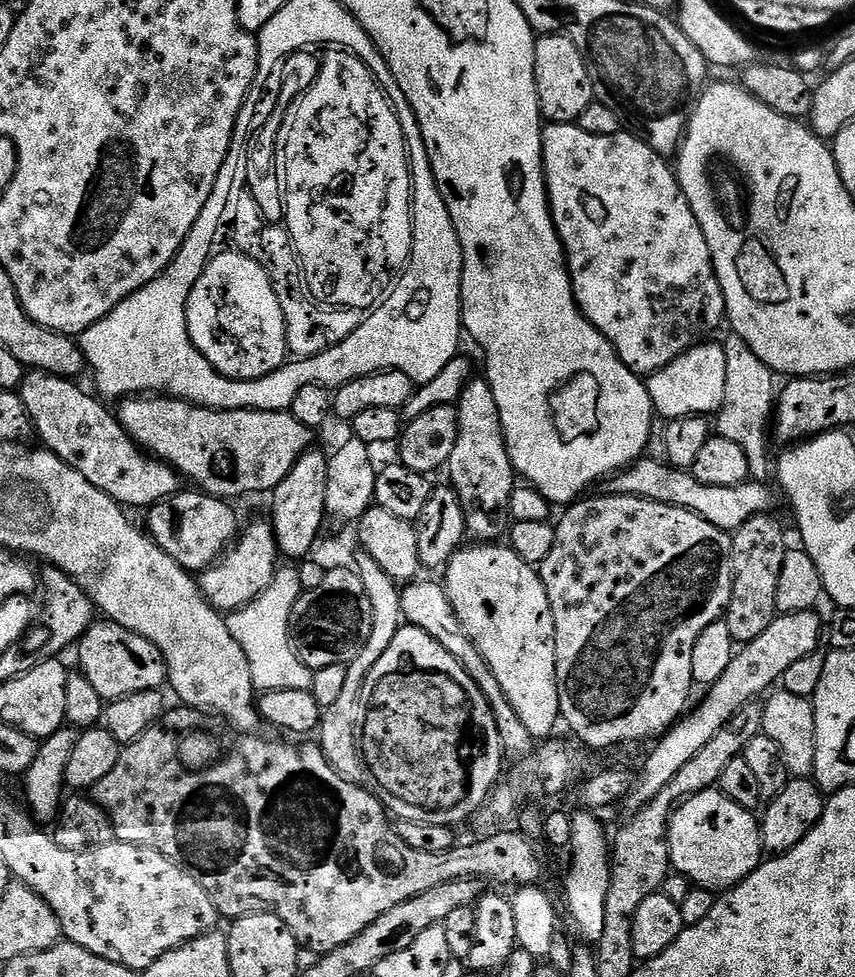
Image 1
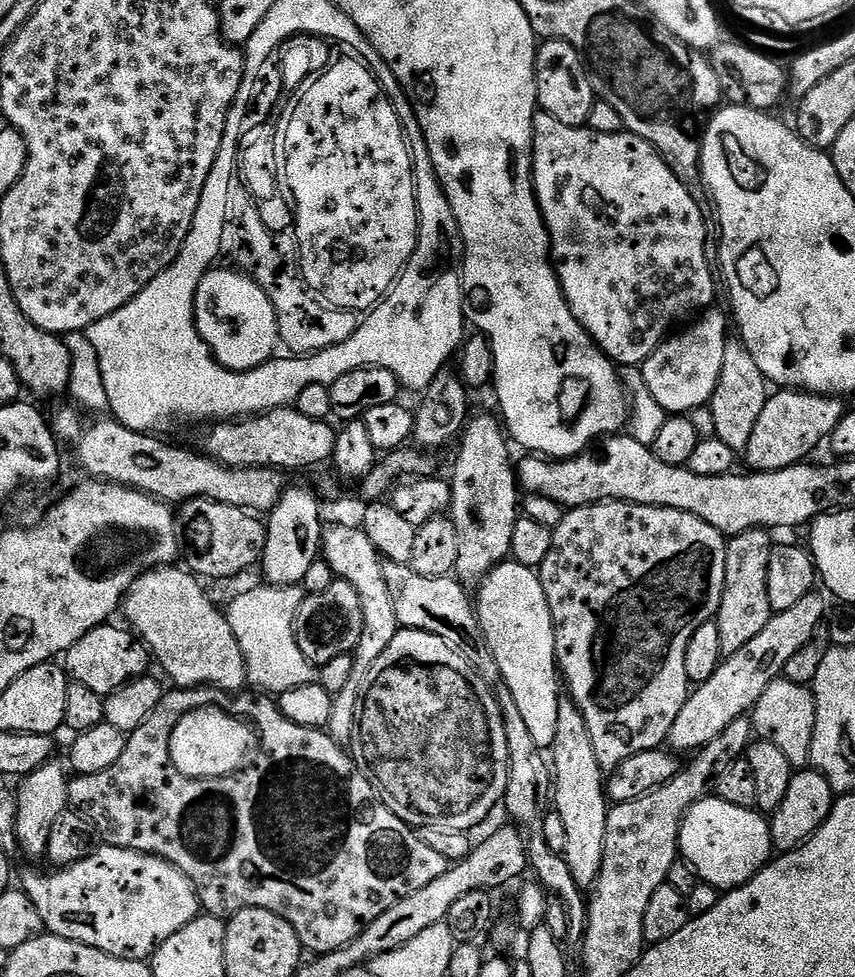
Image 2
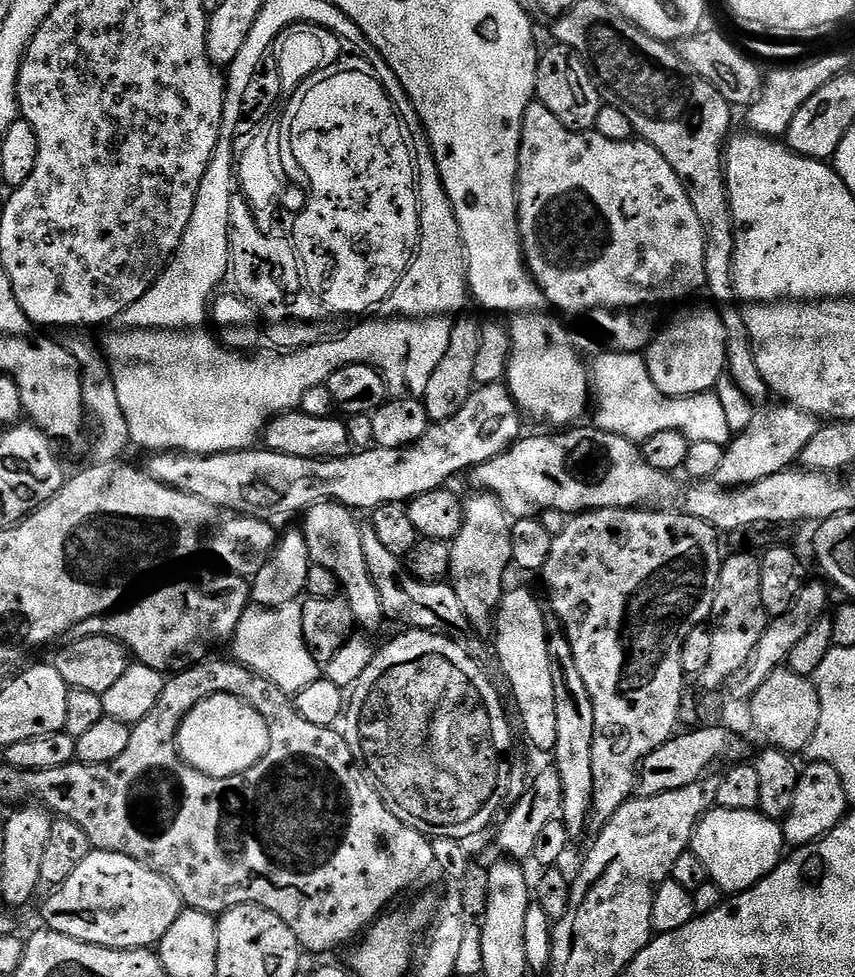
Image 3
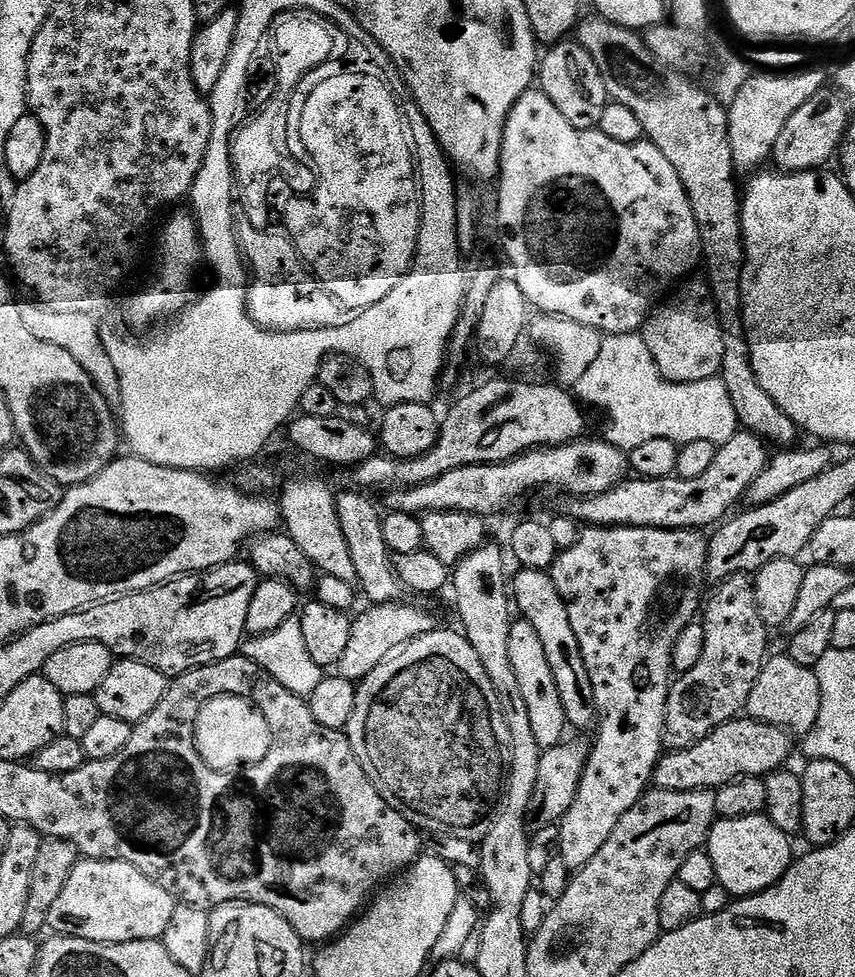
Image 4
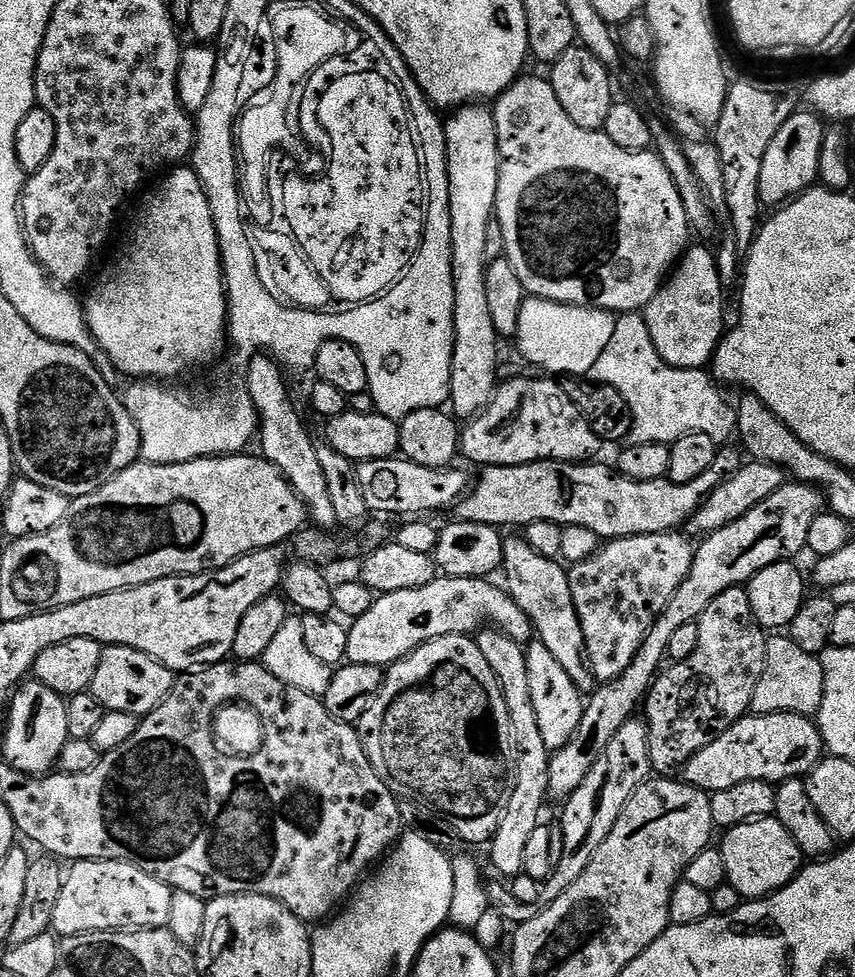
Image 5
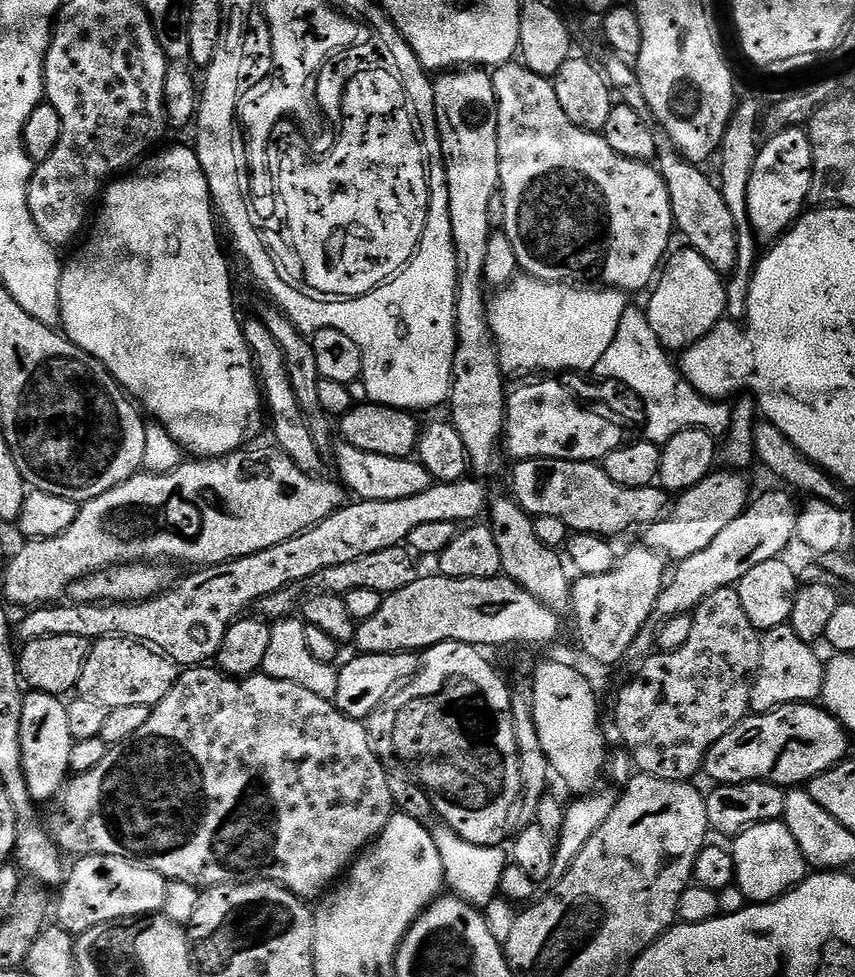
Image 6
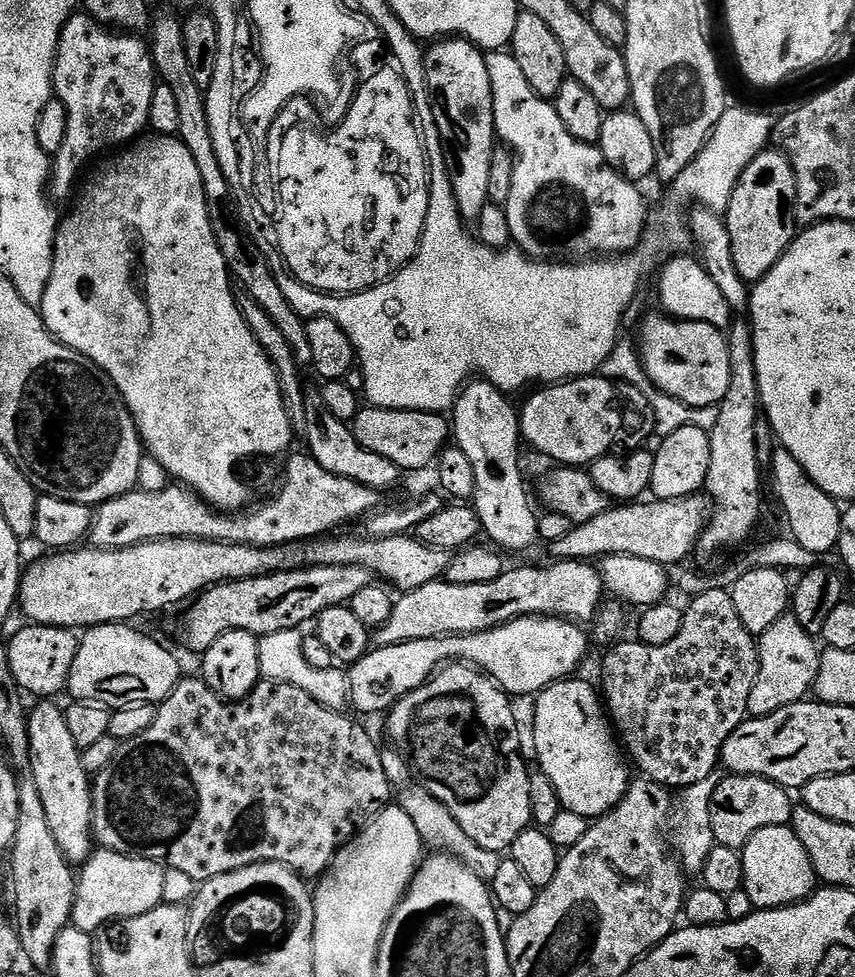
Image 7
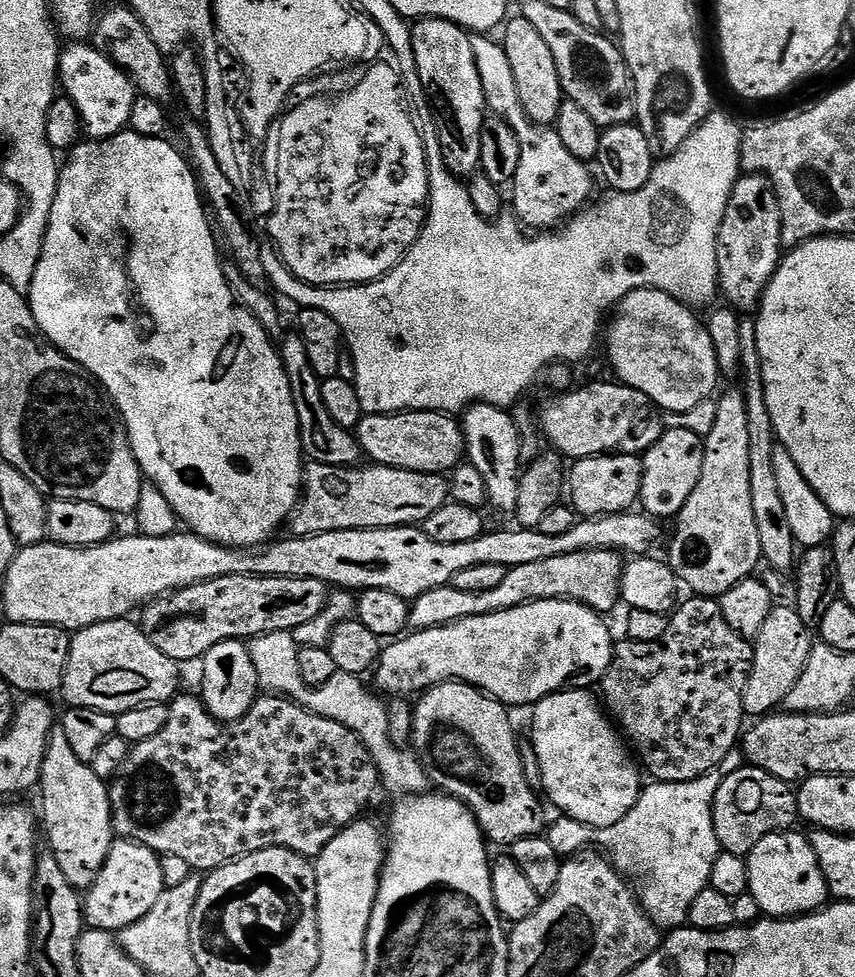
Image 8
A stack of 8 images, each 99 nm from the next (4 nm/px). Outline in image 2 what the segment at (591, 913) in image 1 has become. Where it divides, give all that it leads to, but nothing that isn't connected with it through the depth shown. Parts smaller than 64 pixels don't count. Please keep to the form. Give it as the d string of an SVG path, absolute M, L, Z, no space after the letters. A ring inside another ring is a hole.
M570 698L561 699L558 706L558 730L550 749L550 775L554 785L554 811L562 818L566 829L564 861L581 890L591 889L602 870L610 801L606 795L606 772L600 767L598 754L594 754L590 730L586 730L586 720Z

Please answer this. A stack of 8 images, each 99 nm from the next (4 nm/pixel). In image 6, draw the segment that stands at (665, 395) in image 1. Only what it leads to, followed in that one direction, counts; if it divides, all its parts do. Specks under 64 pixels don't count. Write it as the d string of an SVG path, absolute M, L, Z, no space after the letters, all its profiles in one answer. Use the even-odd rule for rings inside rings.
M689 246L682 248L681 252L673 251L667 257L646 305L649 324L665 350L689 348L694 334L709 332L726 316L725 277L695 249Z

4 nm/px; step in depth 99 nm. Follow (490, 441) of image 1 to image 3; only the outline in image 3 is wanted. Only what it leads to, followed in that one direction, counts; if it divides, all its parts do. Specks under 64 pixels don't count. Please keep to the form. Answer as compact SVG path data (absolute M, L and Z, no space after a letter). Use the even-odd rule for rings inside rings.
M488 492L472 494L464 500L464 522L456 539L451 541L450 570L448 580L473 632L488 634L496 623L496 611L506 591L504 575L513 567L510 550L510 530L512 529L508 511L497 496Z

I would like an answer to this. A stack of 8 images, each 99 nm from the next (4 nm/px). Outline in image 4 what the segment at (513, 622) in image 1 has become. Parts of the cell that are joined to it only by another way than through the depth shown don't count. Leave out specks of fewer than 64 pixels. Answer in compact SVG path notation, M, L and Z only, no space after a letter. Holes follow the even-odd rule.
M523 618L517 619L510 630L510 662L514 666L514 674L518 677L518 686L522 689L526 711L530 713L530 726L534 726L534 738L538 738L538 746L542 750L553 748L566 736L562 698L559 697L558 686L554 684L550 662L546 662L546 650L542 647L542 641L538 638L534 626Z

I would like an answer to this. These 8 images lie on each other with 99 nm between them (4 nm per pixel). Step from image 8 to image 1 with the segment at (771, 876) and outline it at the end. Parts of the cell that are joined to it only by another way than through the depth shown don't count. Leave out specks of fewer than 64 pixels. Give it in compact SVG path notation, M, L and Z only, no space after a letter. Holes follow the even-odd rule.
M718 790L690 796L672 813L668 824L668 859L671 867L693 885L727 890L745 880L765 855L760 820Z

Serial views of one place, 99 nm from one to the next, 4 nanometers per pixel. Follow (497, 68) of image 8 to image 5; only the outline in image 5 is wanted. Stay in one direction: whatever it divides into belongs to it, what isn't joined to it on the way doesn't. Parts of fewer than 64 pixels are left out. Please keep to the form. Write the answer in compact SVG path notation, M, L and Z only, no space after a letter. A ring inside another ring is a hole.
M521 75L494 101L494 122L498 134L498 150L500 151L500 177L498 178L498 198L496 199L496 217L501 222L499 230L505 239L505 257L518 270L518 278L522 278L522 286L529 297L537 300L553 300L559 304L582 306L583 308L601 308L613 314L639 313L658 294L666 277L676 267L681 256L689 247L690 229L685 207L682 204L678 187L675 186L666 170L662 158L655 151L631 152L622 150L622 146L614 146L610 138L603 132L582 130L582 126L574 126L562 110L562 102L558 102L558 94L554 94L551 79L540 76Z

